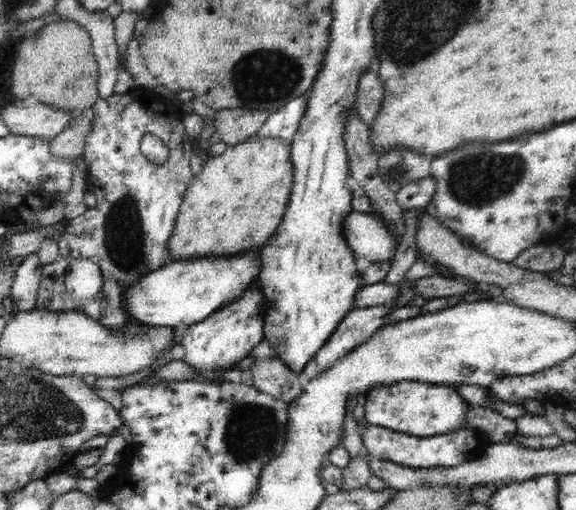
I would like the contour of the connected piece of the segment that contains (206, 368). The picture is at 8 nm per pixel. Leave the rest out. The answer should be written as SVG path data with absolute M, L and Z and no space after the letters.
M255 279L253 283L249 283L249 287L245 287L245 293L239 299L221 307L219 311L213 311L213 315L209 315L207 319L182 328L180 345L185 351L182 361L198 373L197 381L223 381L227 367L245 359L254 350L264 349L265 304L260 282Z

